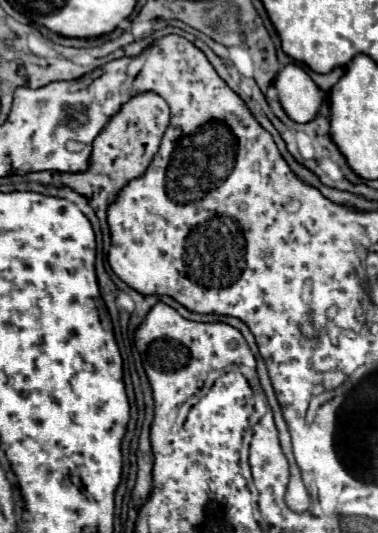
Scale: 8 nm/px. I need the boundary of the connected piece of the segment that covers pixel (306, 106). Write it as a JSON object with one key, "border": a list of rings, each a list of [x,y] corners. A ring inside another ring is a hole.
{"border":[[[288,64],[280,70],[280,76],[276,78],[276,90],[286,114],[300,124],[314,120],[324,102],[322,90],[298,64]]]}

